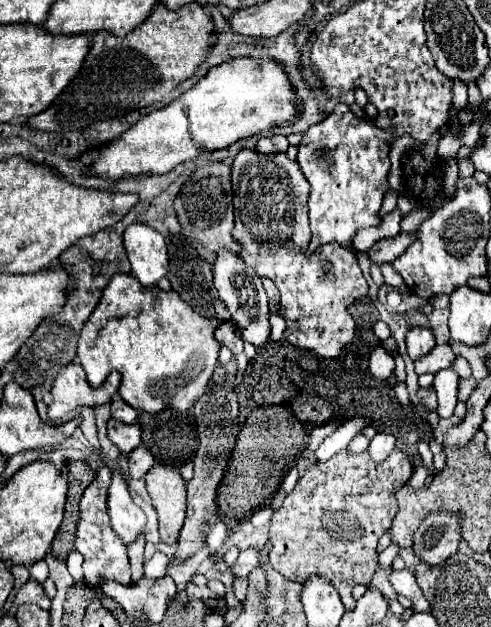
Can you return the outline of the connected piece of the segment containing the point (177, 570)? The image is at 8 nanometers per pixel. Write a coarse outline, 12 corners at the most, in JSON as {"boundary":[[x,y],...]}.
{"boundary":[[208,547],[185,561],[171,561],[168,575],[177,593],[186,589],[196,567],[209,557]]}

